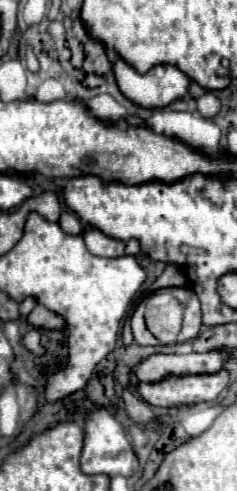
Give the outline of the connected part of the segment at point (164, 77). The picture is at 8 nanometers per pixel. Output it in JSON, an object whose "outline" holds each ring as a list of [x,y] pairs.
{"outline":[[[123,59],[113,65],[117,85],[121,93],[139,107],[157,109],[167,107],[175,99],[183,97],[191,79],[185,77],[175,65],[155,65],[149,73],[141,75]]]}

